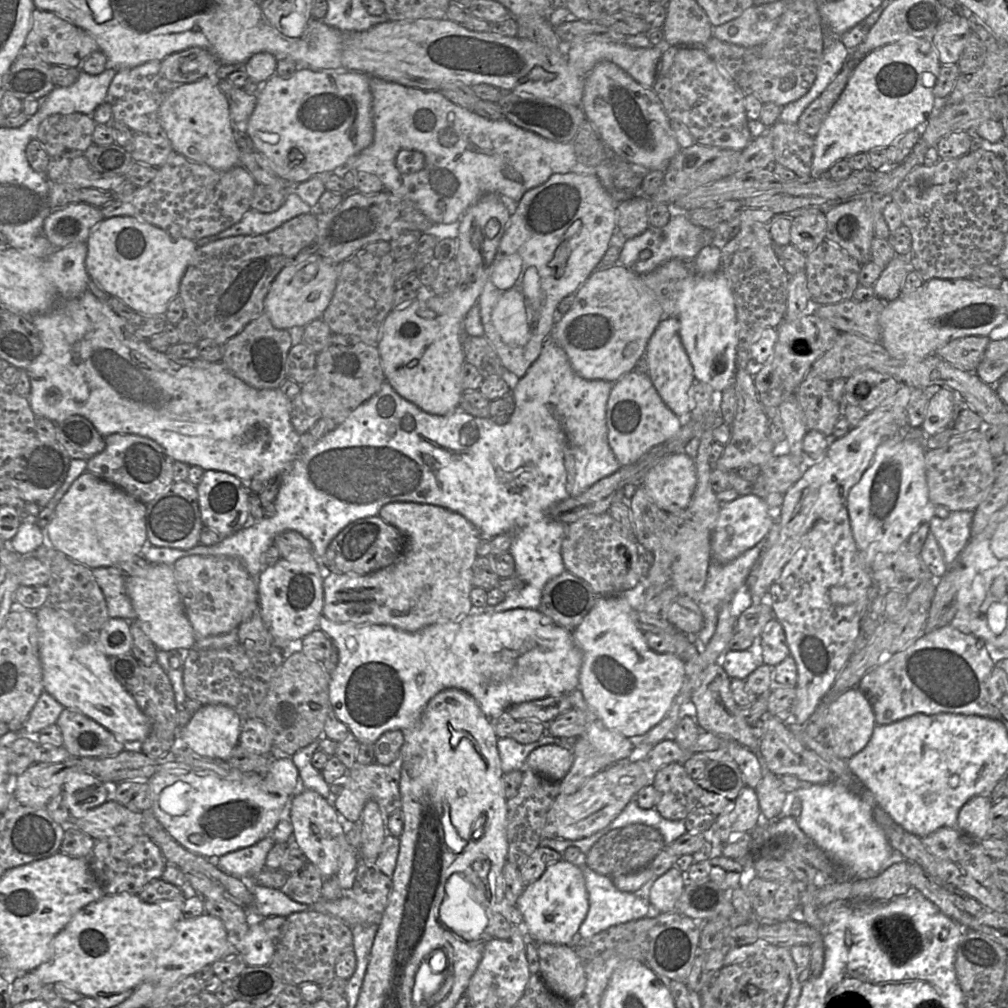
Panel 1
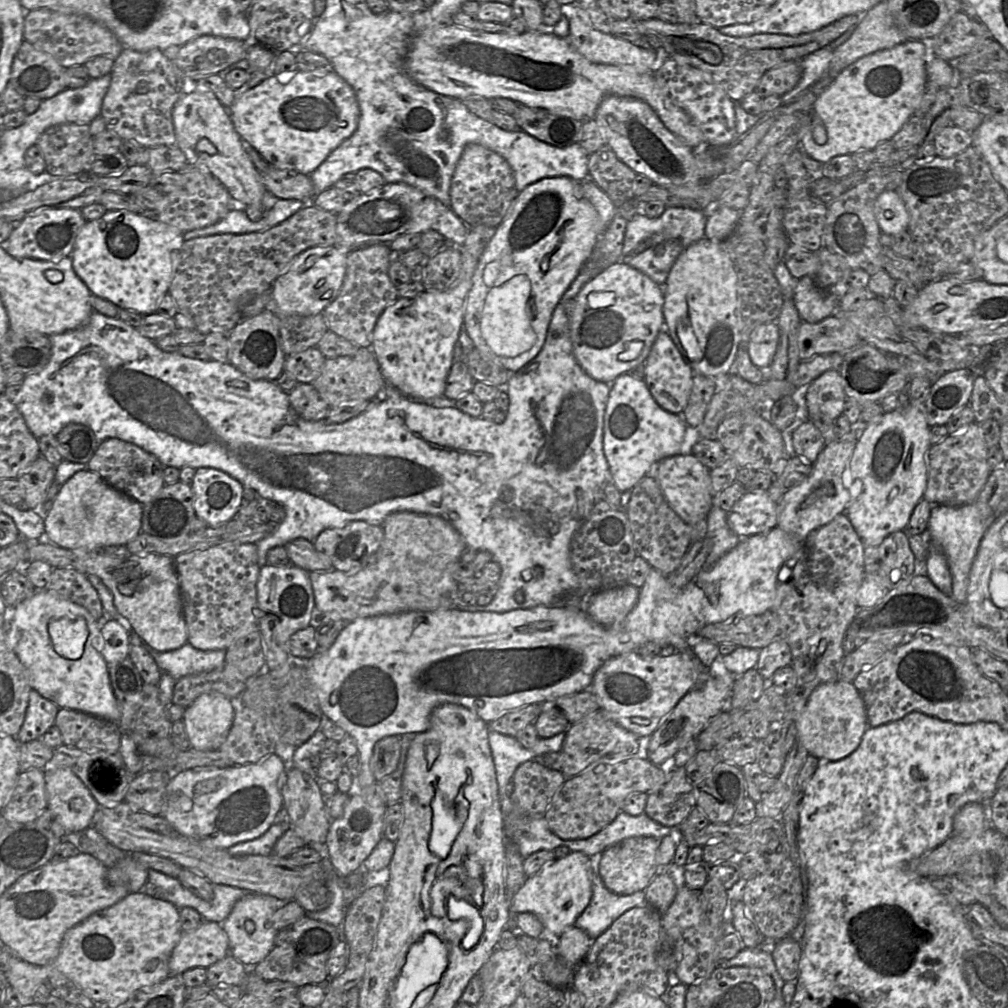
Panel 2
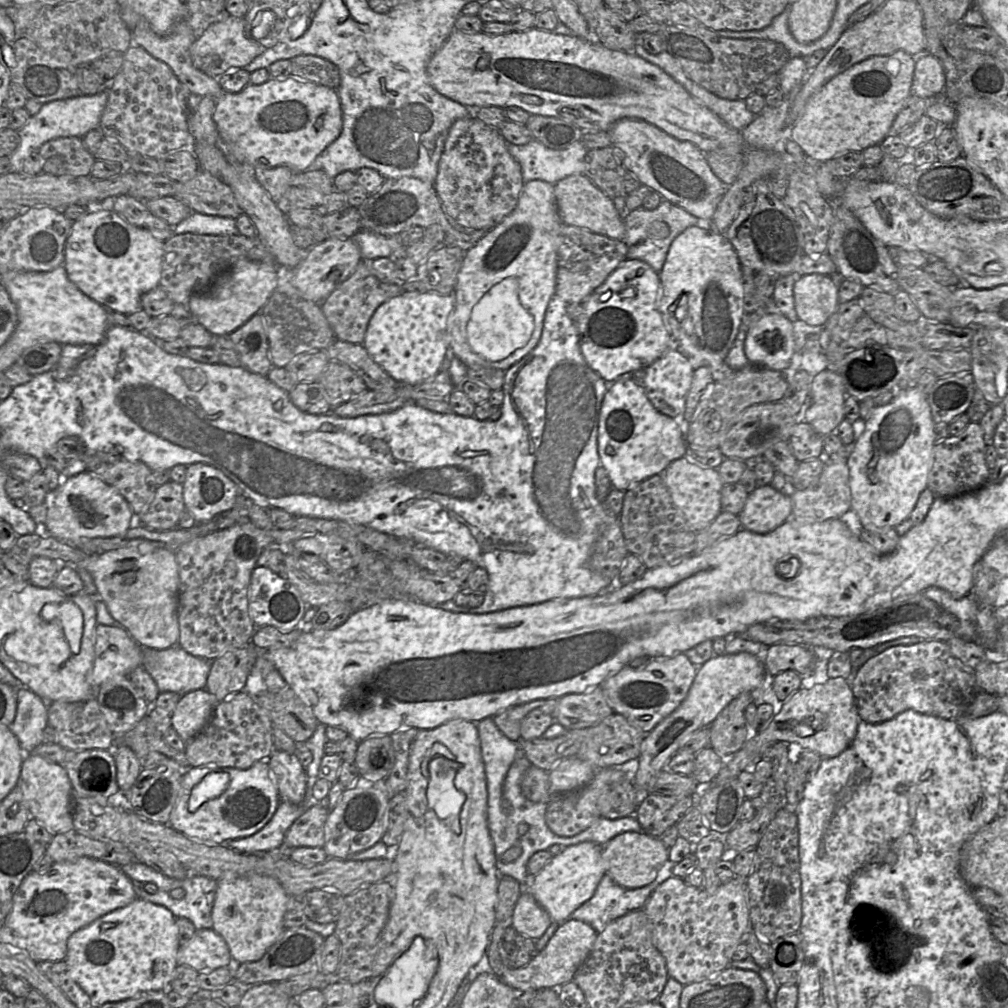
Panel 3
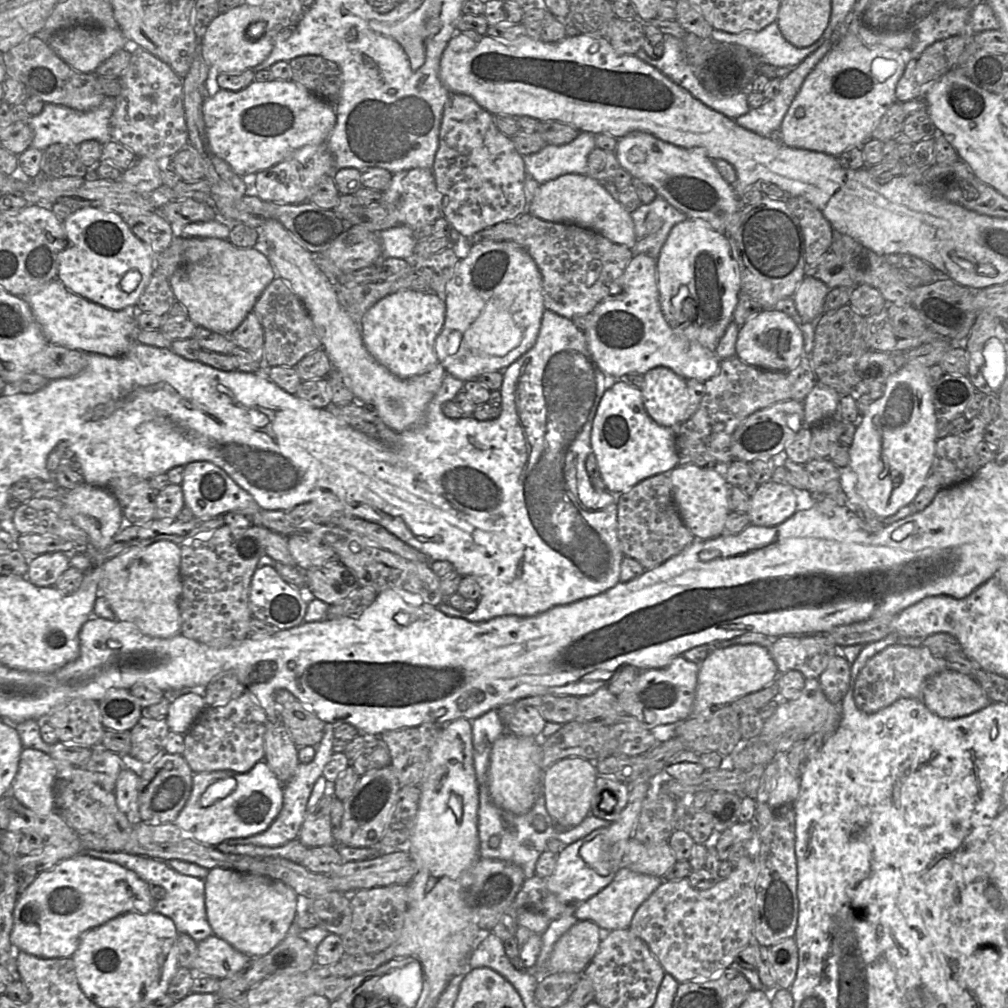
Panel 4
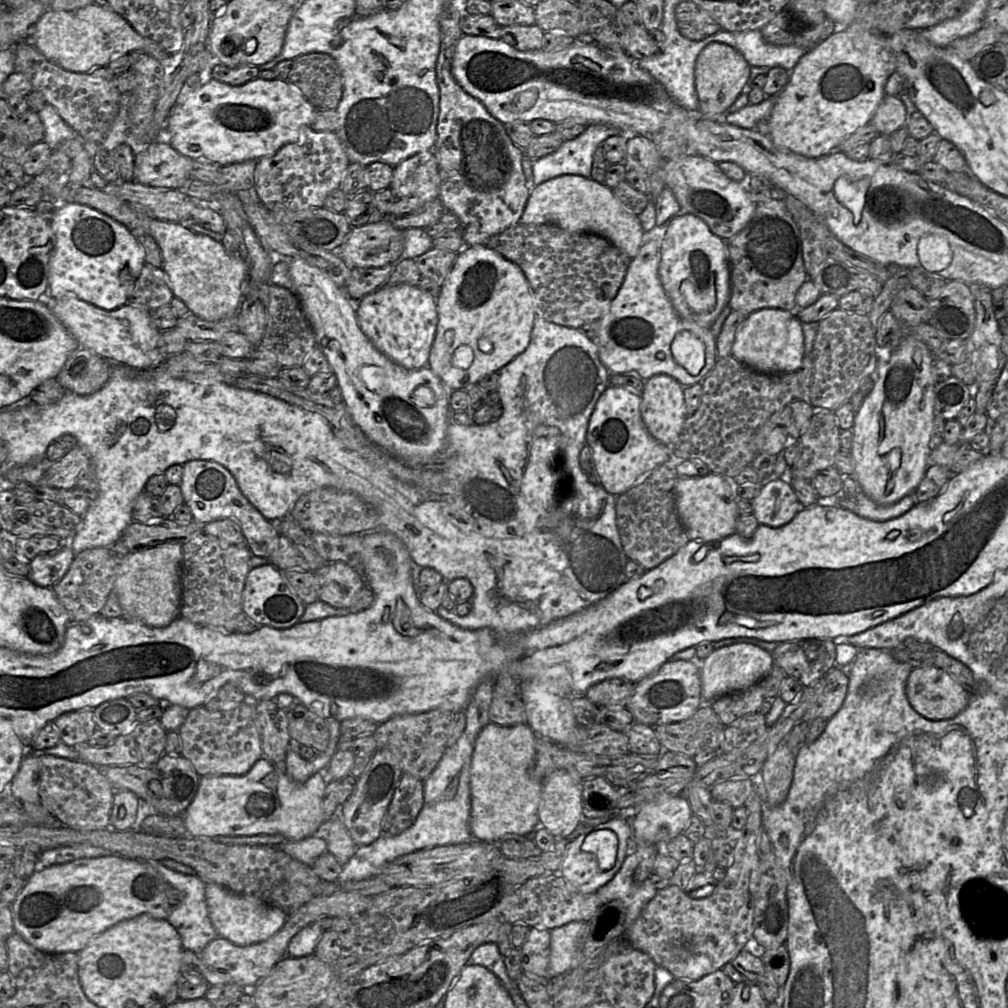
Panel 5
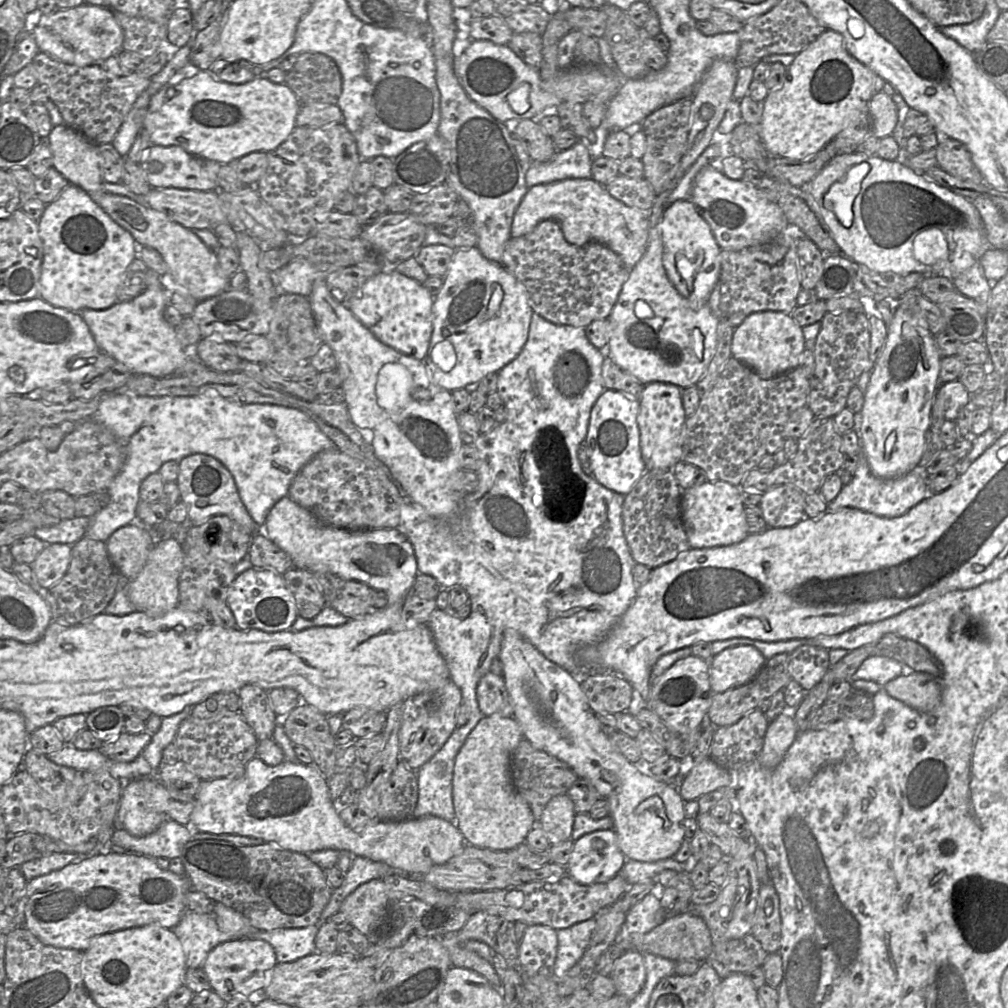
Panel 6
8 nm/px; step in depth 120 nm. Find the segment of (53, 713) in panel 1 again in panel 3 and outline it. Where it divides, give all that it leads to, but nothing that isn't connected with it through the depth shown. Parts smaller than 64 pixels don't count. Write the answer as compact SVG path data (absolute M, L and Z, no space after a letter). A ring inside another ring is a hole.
M26 687L17 690L16 716L9 728L17 737L24 754L43 743L43 730L48 725L48 705Z

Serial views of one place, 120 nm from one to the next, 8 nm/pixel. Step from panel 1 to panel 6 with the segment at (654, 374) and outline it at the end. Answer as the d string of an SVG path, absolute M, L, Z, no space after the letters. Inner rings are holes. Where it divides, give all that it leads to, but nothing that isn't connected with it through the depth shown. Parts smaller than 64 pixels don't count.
M652 382L645 385L639 399L638 426L642 457L647 469L669 469L681 461L685 438L686 414L682 402L682 389L676 385Z

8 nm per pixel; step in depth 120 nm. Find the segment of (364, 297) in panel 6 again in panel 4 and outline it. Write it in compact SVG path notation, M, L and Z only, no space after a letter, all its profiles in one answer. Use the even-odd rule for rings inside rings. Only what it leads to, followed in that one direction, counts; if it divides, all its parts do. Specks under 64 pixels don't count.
M406 289L388 295L373 305L360 324L363 343L370 354L391 373L402 379L422 375L438 364L435 341L446 314L443 299Z

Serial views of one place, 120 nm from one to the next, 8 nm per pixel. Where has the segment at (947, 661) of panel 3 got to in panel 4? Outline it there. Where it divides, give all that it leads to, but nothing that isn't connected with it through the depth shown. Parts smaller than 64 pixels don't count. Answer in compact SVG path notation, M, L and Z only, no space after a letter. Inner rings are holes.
M921 645L888 646L871 657L858 673L853 689L853 698L857 708L865 713L875 713L900 698L921 699L925 681L933 674L946 670L942 656L935 656Z

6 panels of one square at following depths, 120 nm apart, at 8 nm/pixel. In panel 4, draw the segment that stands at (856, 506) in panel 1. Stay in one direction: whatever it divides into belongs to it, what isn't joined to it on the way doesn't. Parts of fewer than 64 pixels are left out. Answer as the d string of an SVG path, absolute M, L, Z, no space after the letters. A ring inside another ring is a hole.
M905 365L885 381L883 396L872 401L860 416L852 444L848 448L849 468L856 475L856 492L878 518L895 514L912 503L931 473L936 443L936 417L931 399L931 385L927 381L929 367Z

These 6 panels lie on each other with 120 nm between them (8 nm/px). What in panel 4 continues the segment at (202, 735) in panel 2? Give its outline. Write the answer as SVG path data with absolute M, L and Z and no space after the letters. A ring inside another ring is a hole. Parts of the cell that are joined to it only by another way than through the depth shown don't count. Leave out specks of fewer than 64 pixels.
M188 692L171 699L165 718L169 730L184 735L205 707L204 694Z

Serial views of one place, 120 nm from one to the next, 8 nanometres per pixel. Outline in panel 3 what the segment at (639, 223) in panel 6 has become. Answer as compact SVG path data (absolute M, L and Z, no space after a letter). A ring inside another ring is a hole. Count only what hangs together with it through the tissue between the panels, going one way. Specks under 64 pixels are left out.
M584 174L565 177L554 184L558 213L563 224L577 226L591 232L622 240L625 237L625 222L619 216L613 200L600 190Z

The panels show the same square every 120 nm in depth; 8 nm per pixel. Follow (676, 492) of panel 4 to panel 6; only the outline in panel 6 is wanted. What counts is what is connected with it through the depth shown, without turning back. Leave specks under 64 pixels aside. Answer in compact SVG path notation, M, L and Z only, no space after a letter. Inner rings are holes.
M705 481L684 490L681 517L690 548L729 546L743 541L749 535L744 508L740 488L724 481Z

